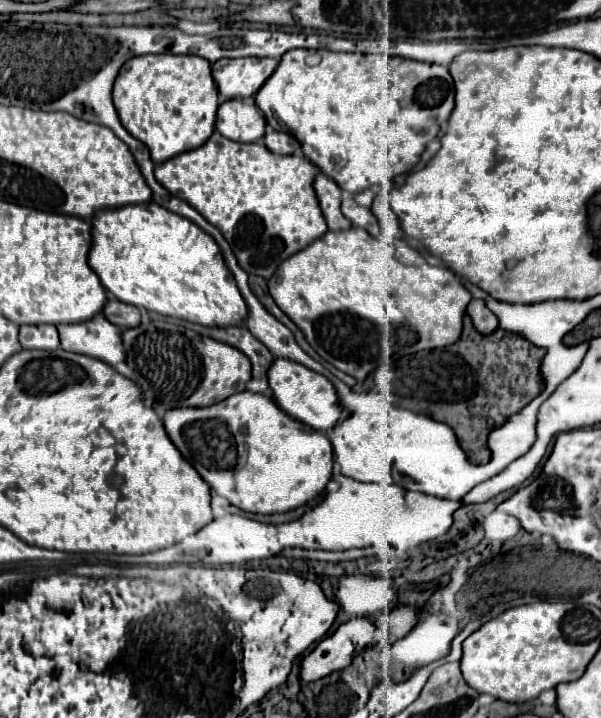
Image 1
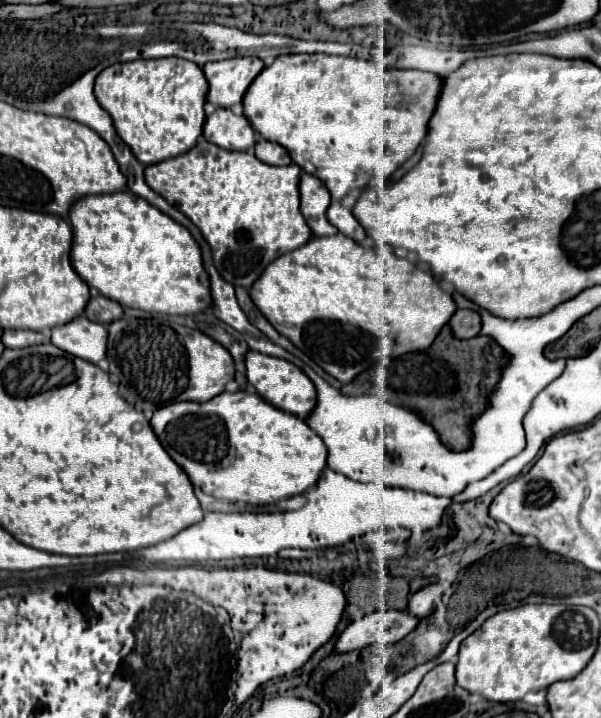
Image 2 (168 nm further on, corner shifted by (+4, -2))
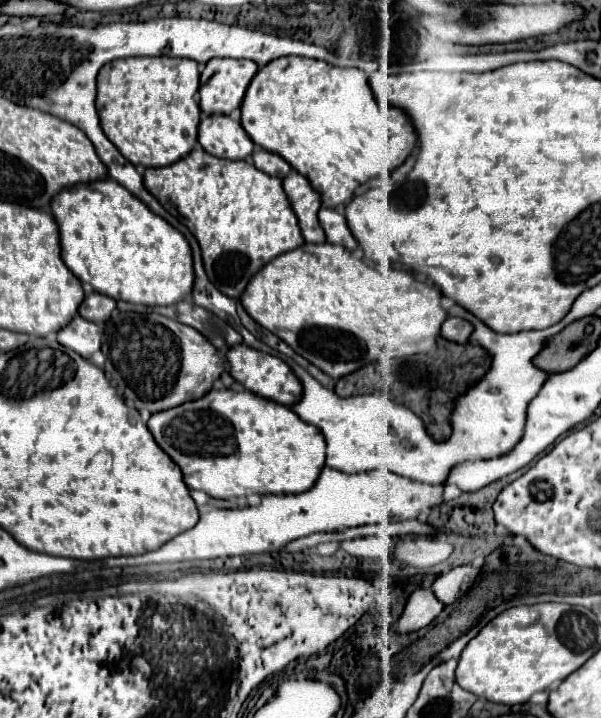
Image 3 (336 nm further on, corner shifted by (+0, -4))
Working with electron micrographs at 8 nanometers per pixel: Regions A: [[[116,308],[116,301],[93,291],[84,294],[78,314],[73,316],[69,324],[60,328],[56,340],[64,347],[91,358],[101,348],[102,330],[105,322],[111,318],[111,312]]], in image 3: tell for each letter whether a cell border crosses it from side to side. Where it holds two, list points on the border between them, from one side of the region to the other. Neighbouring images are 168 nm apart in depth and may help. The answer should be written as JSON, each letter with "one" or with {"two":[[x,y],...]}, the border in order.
{"A":{"two":[[78,315],[90,320],[101,325]]}}

